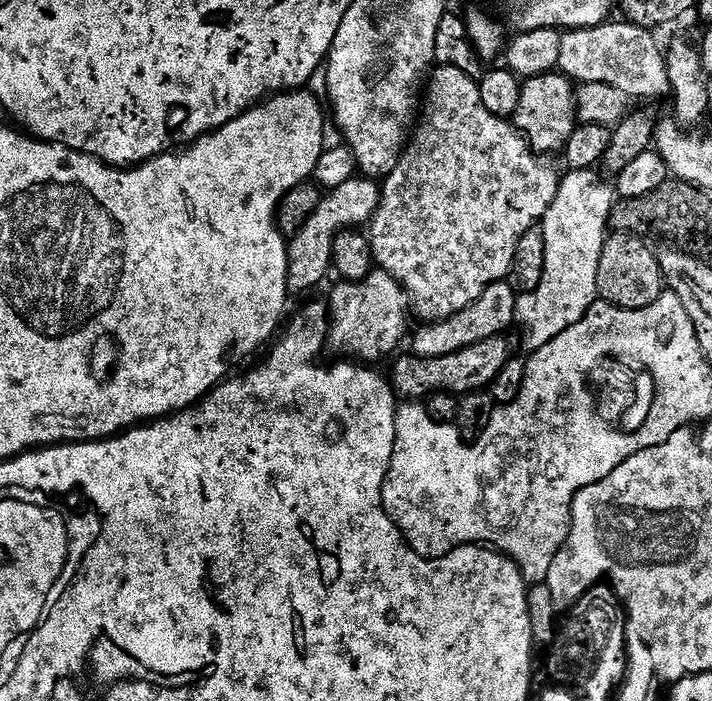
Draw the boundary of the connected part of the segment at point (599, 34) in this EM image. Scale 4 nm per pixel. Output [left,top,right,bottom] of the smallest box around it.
[559,22,665,98]

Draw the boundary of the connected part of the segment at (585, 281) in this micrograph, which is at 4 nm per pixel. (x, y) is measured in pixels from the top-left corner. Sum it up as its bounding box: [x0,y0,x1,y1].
[522,169,616,352]

